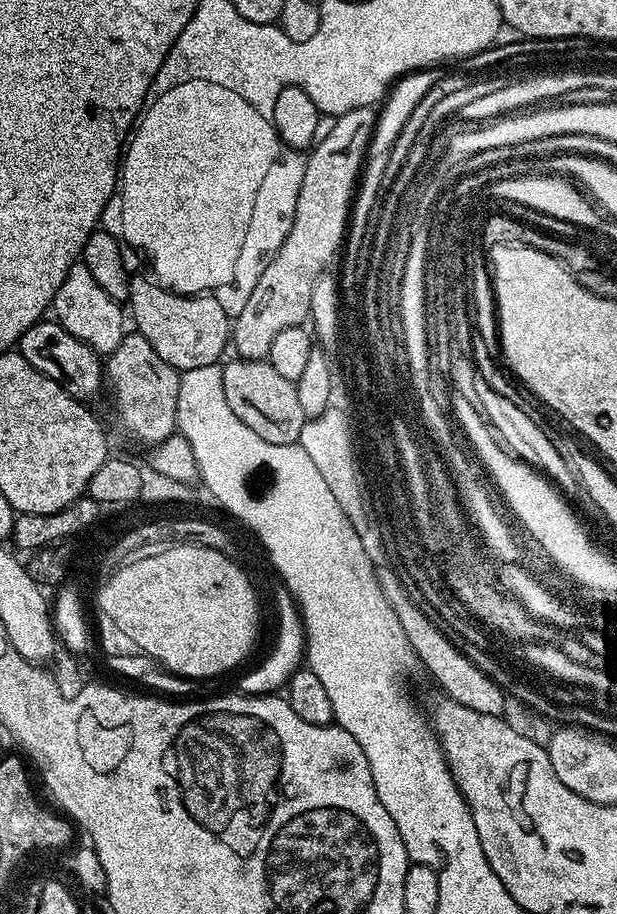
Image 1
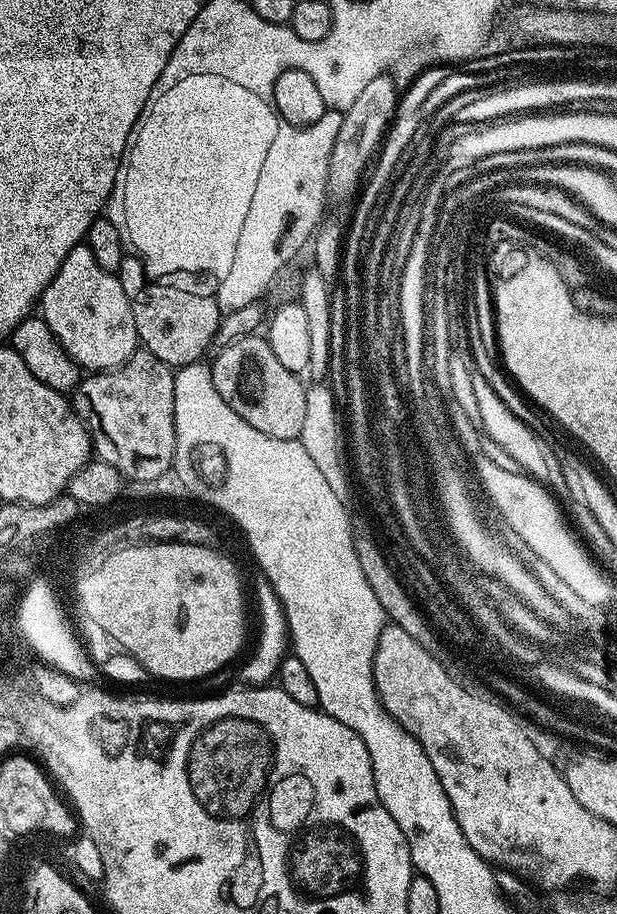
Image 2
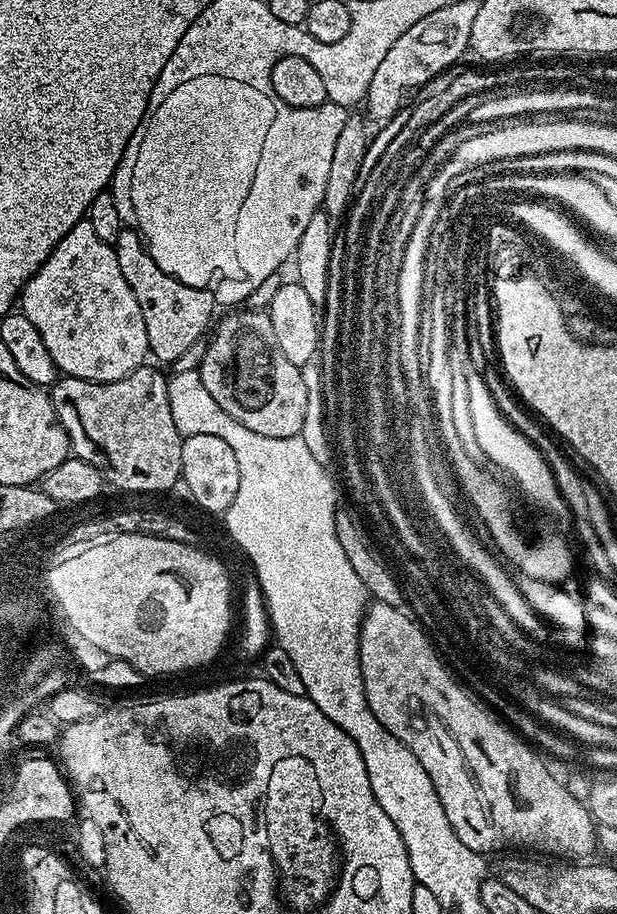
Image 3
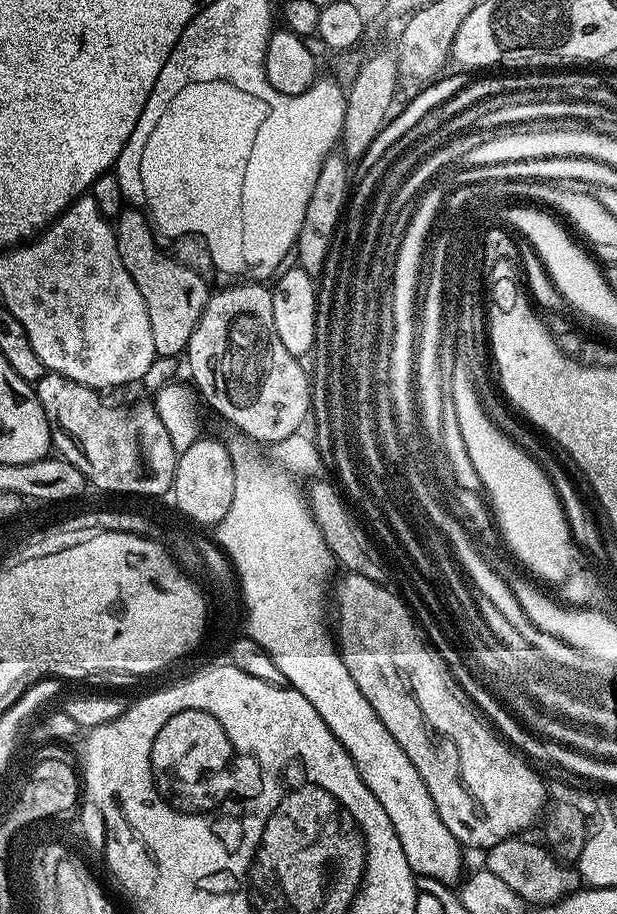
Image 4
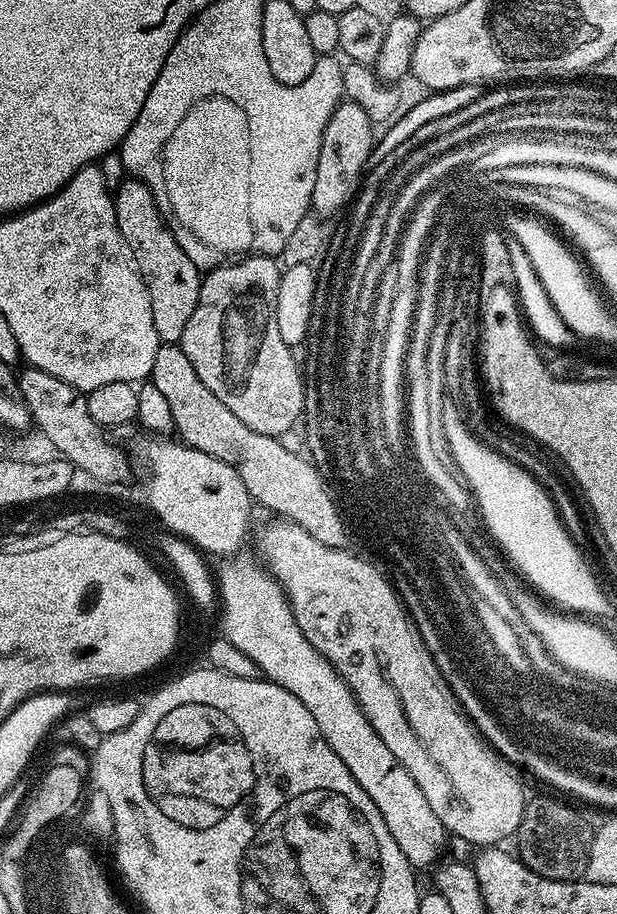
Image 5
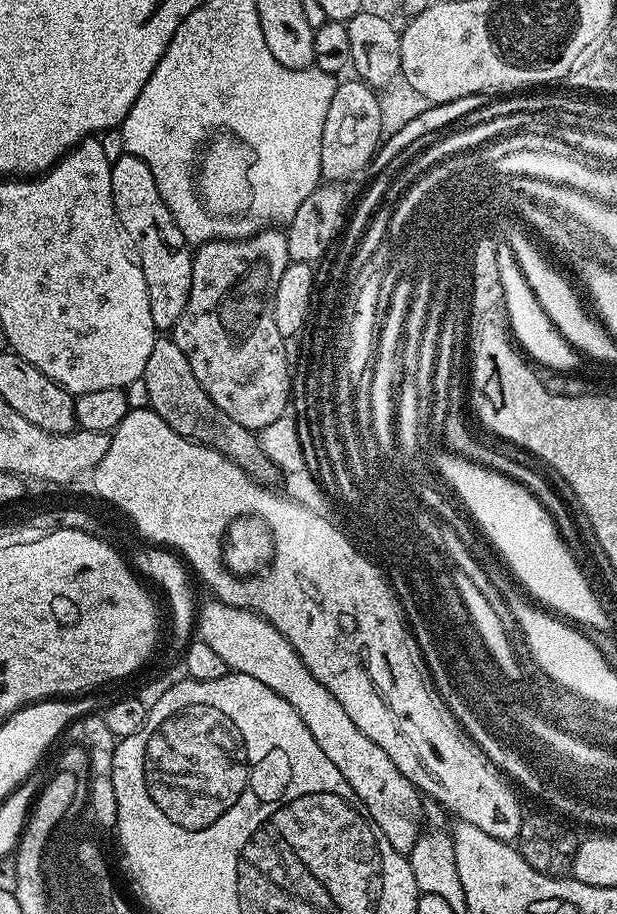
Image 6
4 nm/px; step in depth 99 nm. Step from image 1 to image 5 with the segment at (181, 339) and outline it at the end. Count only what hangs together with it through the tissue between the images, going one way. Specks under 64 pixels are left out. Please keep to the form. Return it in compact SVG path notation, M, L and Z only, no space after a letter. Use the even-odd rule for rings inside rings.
M135 178L125 179L124 183L115 189L114 199L116 201L118 230L122 230L122 238L129 250L132 251L132 262L135 264L140 277L144 279L144 285L150 294L150 310L154 310L154 330L158 330L158 338L161 342L177 343L186 330L186 322L190 322L190 314L194 314L194 310L198 306L202 272L196 268L194 262L186 256L175 240L174 234L160 214L154 194L143 181Z

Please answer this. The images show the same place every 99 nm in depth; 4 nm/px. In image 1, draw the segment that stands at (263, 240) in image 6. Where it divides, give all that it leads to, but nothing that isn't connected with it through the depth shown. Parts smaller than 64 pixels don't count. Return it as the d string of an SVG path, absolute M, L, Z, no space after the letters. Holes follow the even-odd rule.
M232 358L229 364L223 365L223 370L222 386L230 410L234 410L234 414L238 414L238 418L258 434L258 438L275 444L297 443L306 417L298 403L298 390L293 381L282 378L267 359Z

